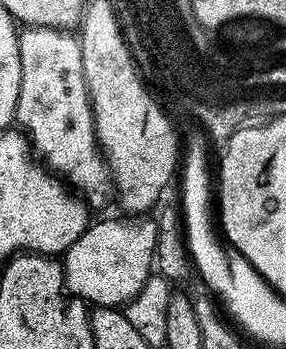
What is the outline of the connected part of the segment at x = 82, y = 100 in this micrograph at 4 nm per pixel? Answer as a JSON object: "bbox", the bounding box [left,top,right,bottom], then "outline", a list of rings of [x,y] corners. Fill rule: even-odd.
{"bbox":[16,26,111,209],"outline":[[[29,26],[19,35],[19,58],[21,81],[16,123],[23,129],[32,151],[44,167],[60,177],[90,209],[103,207],[111,200],[111,177],[105,157],[97,147],[97,132],[93,129],[93,107],[89,101],[89,91],[83,74],[80,39],[69,30]]]}

